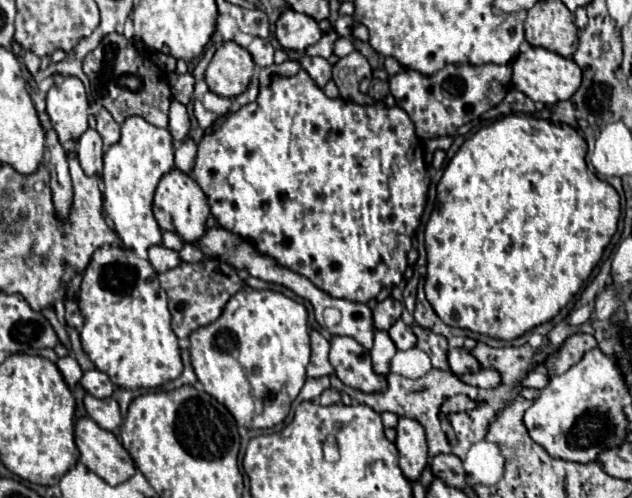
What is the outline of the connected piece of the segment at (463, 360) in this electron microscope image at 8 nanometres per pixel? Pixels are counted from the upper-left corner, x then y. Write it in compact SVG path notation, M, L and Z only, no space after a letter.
M450 348L448 350L448 364L454 374L466 374L480 370L478 360L466 348Z

